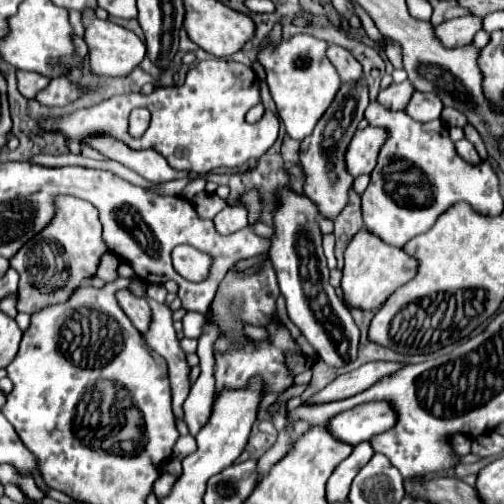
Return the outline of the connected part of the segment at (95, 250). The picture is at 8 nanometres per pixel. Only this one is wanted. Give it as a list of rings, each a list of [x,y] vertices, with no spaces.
[[[57,196],[53,206],[53,220],[35,238],[25,242],[25,246],[9,260],[11,268],[15,268],[21,276],[17,302],[19,312],[33,314],[51,302],[67,298],[75,286],[95,274],[101,254],[107,252],[101,238],[101,222],[91,202],[75,196]]]

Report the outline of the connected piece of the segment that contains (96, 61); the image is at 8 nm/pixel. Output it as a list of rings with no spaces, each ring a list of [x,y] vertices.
[[[91,8],[83,10],[81,16],[83,16],[83,28],[85,28],[83,40],[89,48],[91,74],[115,76],[115,78],[129,76],[133,72],[133,68],[137,68],[141,64],[141,60],[145,58],[145,52],[147,52],[145,44],[139,40],[139,36],[127,28],[113,24],[111,20],[99,20]]]

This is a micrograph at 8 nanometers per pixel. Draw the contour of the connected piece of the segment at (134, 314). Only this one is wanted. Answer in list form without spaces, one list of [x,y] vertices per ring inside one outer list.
[[[119,290],[117,292],[117,302],[123,308],[123,312],[129,316],[133,326],[143,334],[149,326],[151,320],[151,310],[143,298],[137,298],[131,290]]]

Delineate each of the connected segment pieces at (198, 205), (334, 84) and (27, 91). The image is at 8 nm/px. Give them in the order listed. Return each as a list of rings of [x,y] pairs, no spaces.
[[[203,190],[193,198],[193,206],[201,218],[213,218],[217,212],[221,212],[227,206],[227,200]]]
[[[297,34],[291,40],[283,40],[277,48],[263,48],[259,52],[259,62],[267,74],[267,86],[277,104],[279,118],[291,138],[299,140],[311,134],[315,122],[323,116],[331,98],[339,90],[339,74],[325,56],[327,42],[309,34]]]
[[[17,70],[17,82],[19,82],[19,92],[25,98],[35,98],[43,88],[47,88],[49,78],[43,74],[37,74],[37,72]]]

